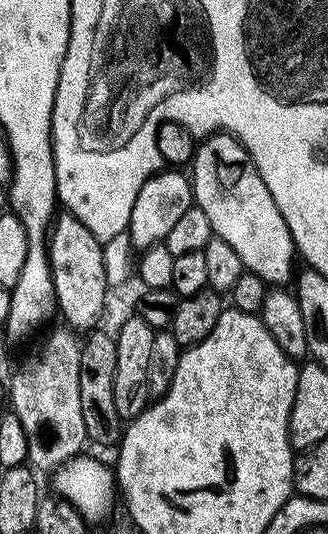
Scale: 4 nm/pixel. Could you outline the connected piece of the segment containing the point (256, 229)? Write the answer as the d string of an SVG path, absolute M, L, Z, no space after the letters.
M229 134L205 137L194 149L193 168L194 202L208 214L215 237L240 254L245 271L255 272L270 286L289 285L295 271L294 239L246 147Z

